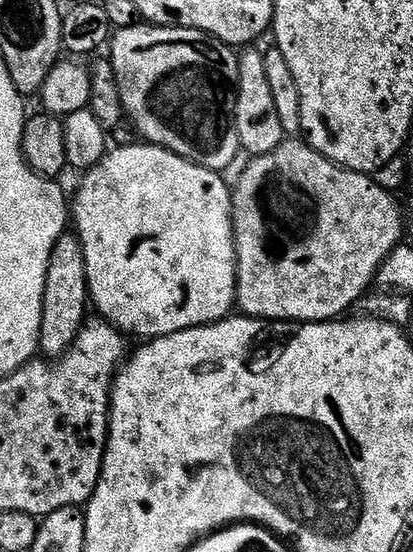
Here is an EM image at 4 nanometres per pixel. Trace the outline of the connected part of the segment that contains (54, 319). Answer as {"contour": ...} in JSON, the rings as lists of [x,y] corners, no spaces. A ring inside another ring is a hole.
{"contour":[[[65,234],[56,241],[50,254],[50,266],[46,270],[46,290],[44,291],[44,309],[40,327],[39,351],[45,352],[48,358],[59,358],[68,351],[84,329],[86,317],[90,312],[88,279],[86,264],[79,239],[75,235]]]}

